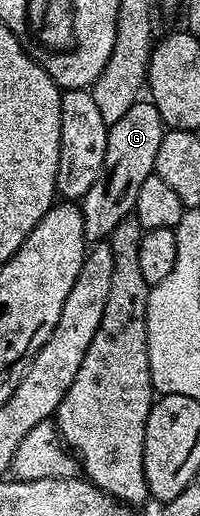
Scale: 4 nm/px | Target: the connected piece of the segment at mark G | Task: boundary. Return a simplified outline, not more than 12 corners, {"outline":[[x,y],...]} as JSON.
{"outline":[[148,99],[109,125],[79,202],[85,239],[134,215],[167,129]]}

